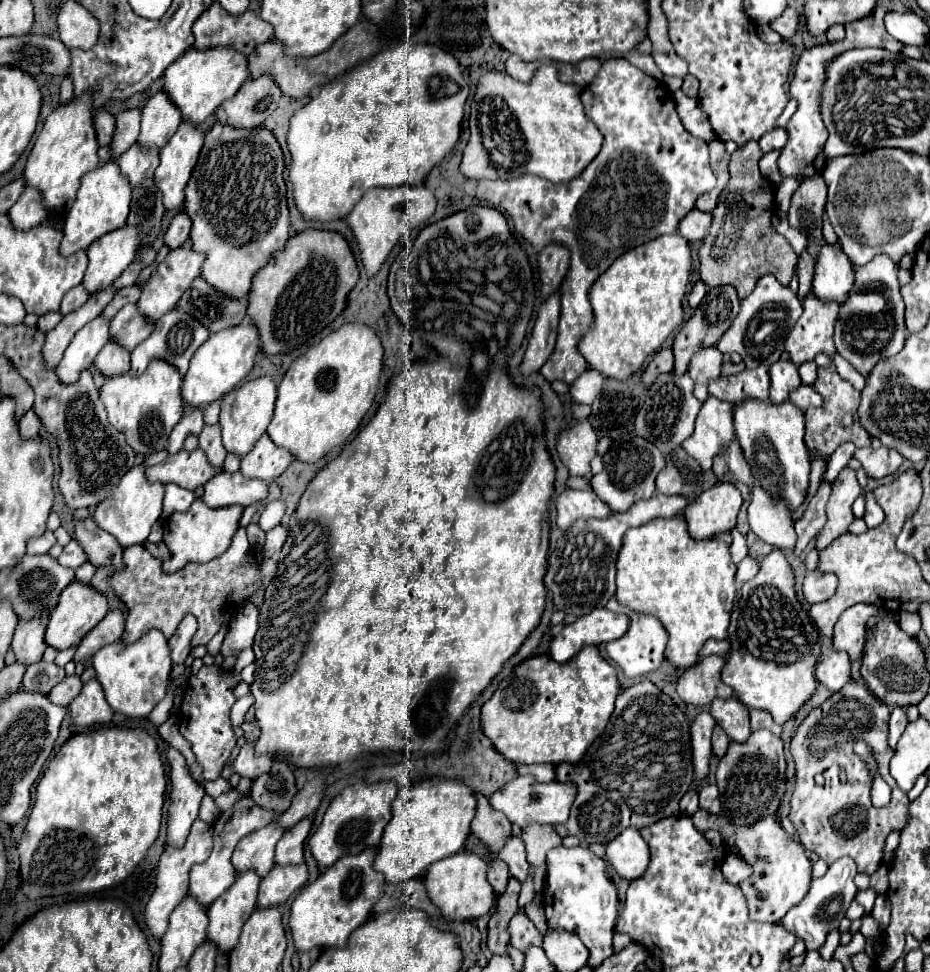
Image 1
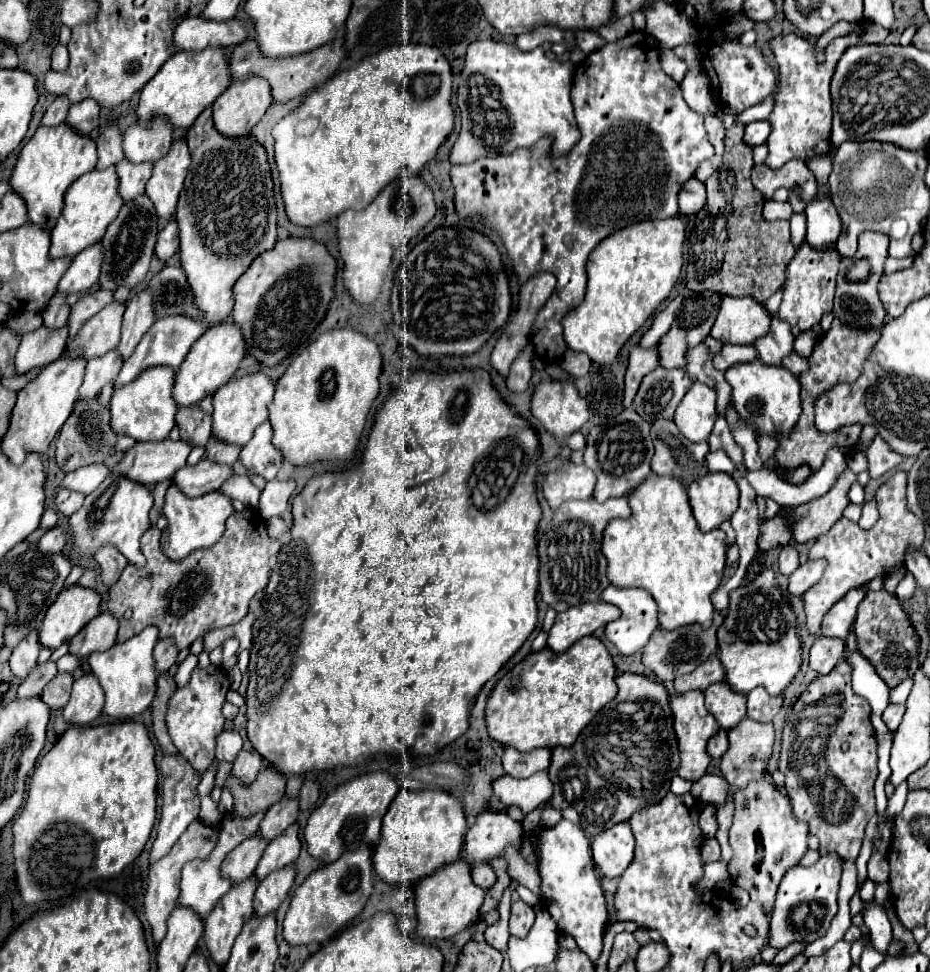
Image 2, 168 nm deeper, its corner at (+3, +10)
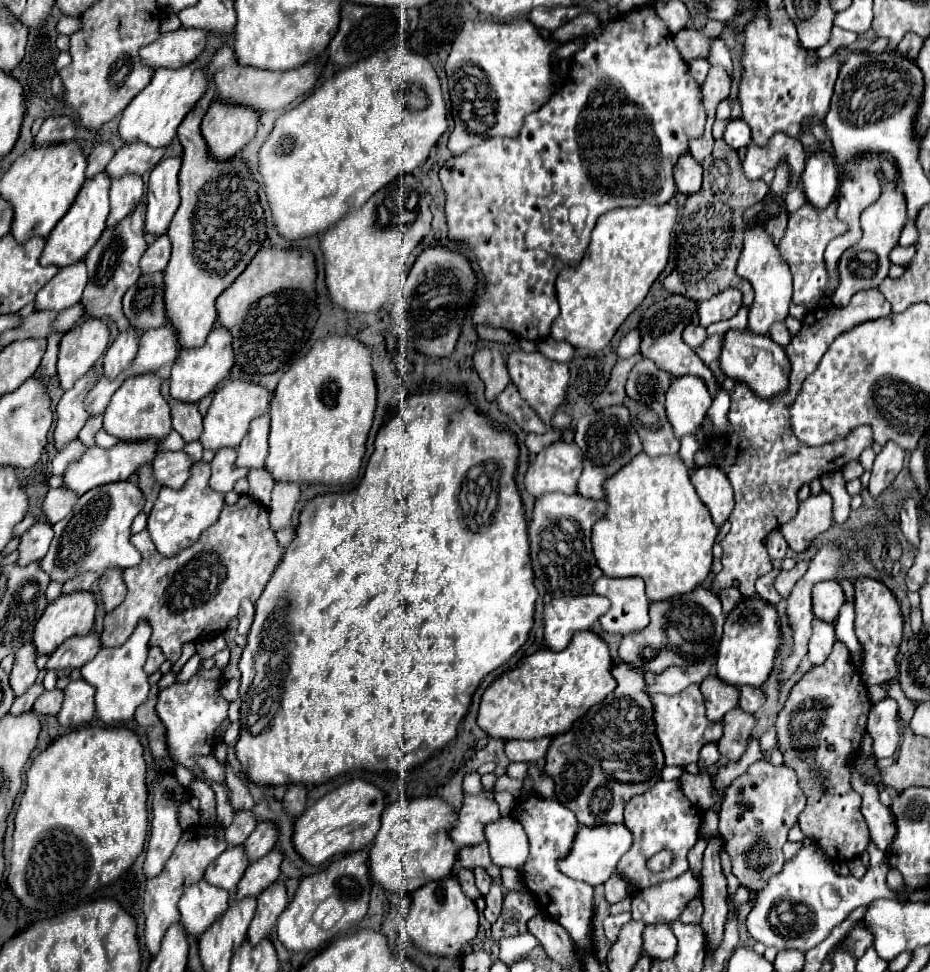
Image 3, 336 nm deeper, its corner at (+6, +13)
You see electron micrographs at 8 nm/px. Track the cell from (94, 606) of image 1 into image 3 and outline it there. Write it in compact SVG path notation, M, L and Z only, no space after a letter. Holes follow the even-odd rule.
M74 592L74 594L64 594L60 598L56 598L54 602L50 602L46 606L46 612L42 614L42 618L36 624L34 630L34 646L38 650L38 654L52 654L66 638L70 636L84 636L92 630L94 626L94 614L96 614L96 598L92 592Z

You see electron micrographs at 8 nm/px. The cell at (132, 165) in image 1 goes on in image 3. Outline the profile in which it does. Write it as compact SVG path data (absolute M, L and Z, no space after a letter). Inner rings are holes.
M126 174L126 176L114 178L112 188L110 188L112 212L110 212L108 228L112 228L116 222L120 222L124 216L128 216L136 208L136 204L142 200L142 194L144 194L142 176Z

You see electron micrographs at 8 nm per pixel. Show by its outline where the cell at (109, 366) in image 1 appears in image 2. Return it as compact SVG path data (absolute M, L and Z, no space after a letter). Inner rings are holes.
M109 351L103 357L91 359L85 367L85 377L83 377L83 383L79 387L77 399L79 401L95 399L107 383L115 381L115 377L119 375L121 365L123 365L123 359L117 351Z

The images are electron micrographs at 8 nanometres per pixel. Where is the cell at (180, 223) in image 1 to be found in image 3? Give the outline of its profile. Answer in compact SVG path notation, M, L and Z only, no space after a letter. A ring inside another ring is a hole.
M162 234L144 252L144 256L140 260L140 268L142 268L142 272L158 272L158 270L166 268L168 260L170 260L170 238L166 234Z

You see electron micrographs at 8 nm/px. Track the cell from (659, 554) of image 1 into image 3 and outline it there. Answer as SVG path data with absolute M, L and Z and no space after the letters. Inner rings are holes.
M642 456L634 458L618 476L606 480L606 502L610 510L592 528L592 548L600 570L612 578L640 576L646 582L646 596L650 602L664 602L688 592L694 592L710 574L712 546L718 536L718 528L710 520L706 506L698 500L692 484L688 466L680 456Z

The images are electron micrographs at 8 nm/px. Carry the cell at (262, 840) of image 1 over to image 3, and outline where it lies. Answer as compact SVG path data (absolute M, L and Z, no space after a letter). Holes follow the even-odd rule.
M228 846L206 870L204 878L218 886L218 888L226 888L232 896L236 894L238 882L244 874L244 868L248 866L248 856L244 852L244 846Z

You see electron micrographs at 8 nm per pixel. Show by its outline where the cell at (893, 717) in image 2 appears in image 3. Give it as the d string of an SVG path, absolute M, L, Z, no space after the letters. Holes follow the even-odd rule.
M886 698L886 700L882 700L870 708L866 730L874 740L876 758L894 756L894 752L900 744L898 704L894 698Z

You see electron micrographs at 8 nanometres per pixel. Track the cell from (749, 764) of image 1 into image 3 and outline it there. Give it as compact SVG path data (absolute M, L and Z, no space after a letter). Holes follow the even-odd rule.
M734 708L722 718L722 724L724 724L724 736L718 740L720 754L728 762L738 762L750 744L750 738L758 720L754 714Z

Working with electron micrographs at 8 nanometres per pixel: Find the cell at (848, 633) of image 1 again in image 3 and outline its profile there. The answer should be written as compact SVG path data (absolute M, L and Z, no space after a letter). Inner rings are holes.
M828 580L814 586L812 600L814 600L814 616L832 624L838 618L842 604L846 602L846 594L838 582Z

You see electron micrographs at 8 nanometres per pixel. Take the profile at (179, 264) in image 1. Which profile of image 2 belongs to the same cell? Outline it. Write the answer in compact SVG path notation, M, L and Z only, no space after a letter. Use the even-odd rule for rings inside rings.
M147 291L135 293L127 303L127 309L123 315L123 327L121 327L121 341L117 345L117 351L121 353L123 359L129 359L137 343L153 323L155 323L153 297Z

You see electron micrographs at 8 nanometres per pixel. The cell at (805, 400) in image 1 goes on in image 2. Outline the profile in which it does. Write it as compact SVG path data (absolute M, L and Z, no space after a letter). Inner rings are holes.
M791 351L785 359L783 359L783 363L781 363L785 369L789 369L791 373L795 373L795 375L799 375L801 371L805 371L807 369L807 359L805 357L801 357L801 355L797 355L795 351Z

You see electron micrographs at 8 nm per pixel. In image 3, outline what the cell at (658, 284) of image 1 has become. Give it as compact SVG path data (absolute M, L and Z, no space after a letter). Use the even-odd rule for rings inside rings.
M638 206L638 208L618 208L602 216L592 230L590 246L576 268L566 268L560 272L556 280L556 296L560 302L560 316L554 320L554 328L550 336L554 340L570 342L574 348L588 348L588 350L604 350L616 330L624 324L624 320L644 302L656 278L664 272L668 258L670 258L670 244L672 244L672 230L676 224L678 212L674 206Z

